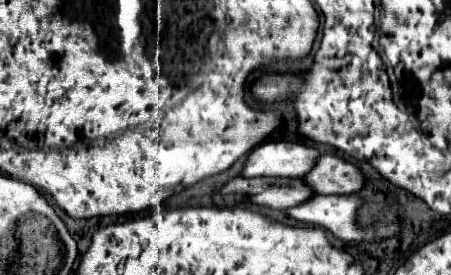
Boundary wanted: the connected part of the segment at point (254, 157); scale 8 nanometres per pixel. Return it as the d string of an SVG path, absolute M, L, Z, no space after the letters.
M267 141L249 153L247 163L243 167L243 175L245 177L299 177L303 179L309 173L309 167L313 167L313 163L317 161L317 157L321 157L321 151L309 145L291 143L291 141Z

